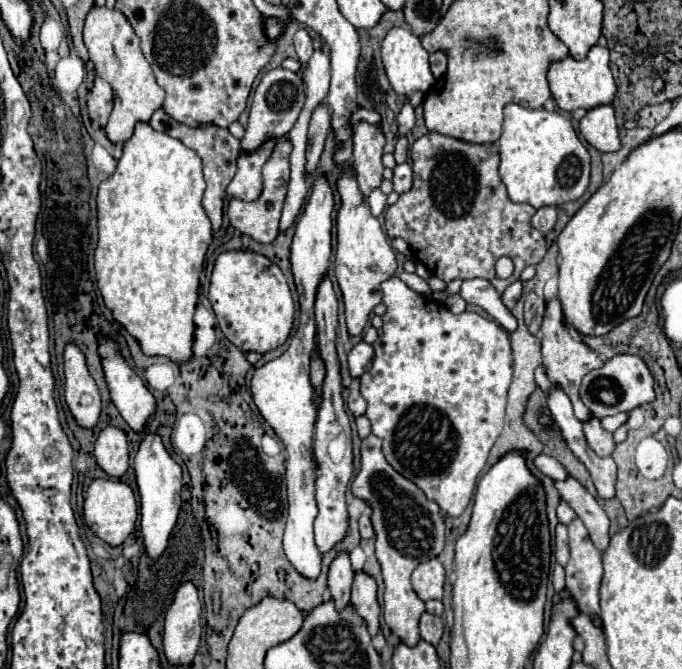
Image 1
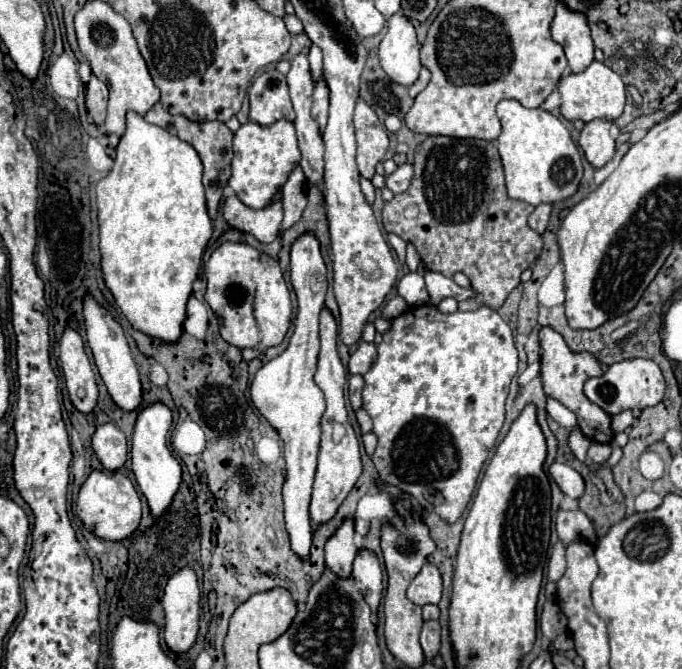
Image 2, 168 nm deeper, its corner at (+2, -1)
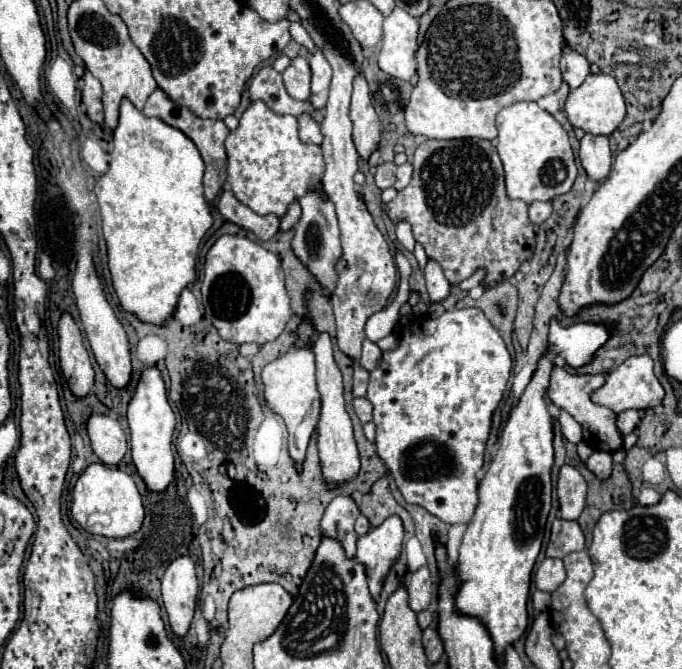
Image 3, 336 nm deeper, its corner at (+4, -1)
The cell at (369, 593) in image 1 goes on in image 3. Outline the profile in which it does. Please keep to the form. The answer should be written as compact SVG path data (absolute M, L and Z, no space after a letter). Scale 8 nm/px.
M388 517L380 527L370 529L358 539L358 551L354 559L364 565L374 599L378 599L380 595L384 575L388 573L394 559L400 555L402 537L402 521L398 517Z

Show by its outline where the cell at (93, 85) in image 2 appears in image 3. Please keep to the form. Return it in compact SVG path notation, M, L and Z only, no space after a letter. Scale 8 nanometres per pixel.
M86 71L86 75L82 77L82 103L86 107L88 117L94 123L102 123L104 121L104 113L102 113L102 85L100 81Z

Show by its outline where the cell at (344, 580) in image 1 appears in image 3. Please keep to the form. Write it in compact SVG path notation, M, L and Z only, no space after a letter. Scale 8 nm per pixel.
M338 495L324 511L322 517L322 535L338 541L348 559L356 553L358 535L354 533L354 521L360 515L352 497Z

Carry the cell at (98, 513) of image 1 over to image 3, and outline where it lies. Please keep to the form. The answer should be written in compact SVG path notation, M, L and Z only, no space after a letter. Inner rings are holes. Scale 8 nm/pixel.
M92 463L76 481L74 489L72 489L72 517L90 533L94 535L102 535L102 537L128 537L132 533L136 533L144 521L144 507L142 497L136 489L134 479L120 471L120 469L112 469L110 465L104 463ZM94 515L94 519L92 519ZM100 515L104 517L104 523L98 519L98 523L94 523L94 519Z

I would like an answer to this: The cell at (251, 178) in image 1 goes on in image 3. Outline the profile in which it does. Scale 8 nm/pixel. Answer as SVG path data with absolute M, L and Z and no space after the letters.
M264 101L252 103L240 125L226 139L228 153L228 183L238 201L258 215L274 213L282 217L294 199L300 199L308 189L318 189L324 173L320 145L306 145L298 139L298 123L292 115L272 113Z

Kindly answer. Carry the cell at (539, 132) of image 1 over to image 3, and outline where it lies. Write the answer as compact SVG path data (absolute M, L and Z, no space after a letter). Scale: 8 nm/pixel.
M514 103L496 115L498 155L504 163L506 193L510 199L552 201L572 189L576 179L574 153L564 127L536 103Z

